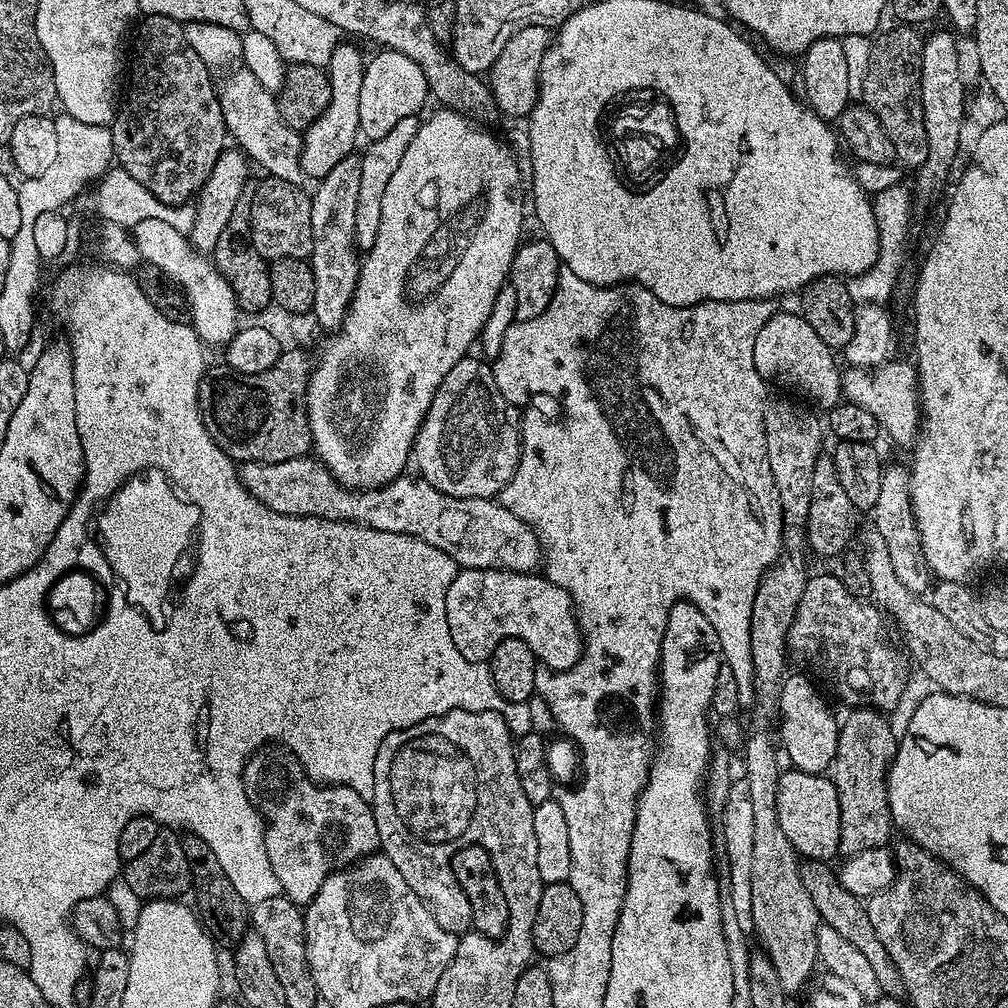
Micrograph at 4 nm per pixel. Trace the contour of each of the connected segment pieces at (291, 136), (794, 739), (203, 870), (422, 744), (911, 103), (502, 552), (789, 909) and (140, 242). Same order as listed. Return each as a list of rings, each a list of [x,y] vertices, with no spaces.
[[[243,66],[229,71],[224,81],[219,81],[218,95],[222,106],[222,118],[227,135],[232,136],[241,152],[253,165],[265,168],[269,177],[299,185],[302,180],[300,168],[301,133],[286,126],[276,105],[276,96],[250,74]]]
[[[787,675],[778,693],[776,706],[777,709],[780,708],[779,743],[782,745],[783,755],[786,760],[788,755],[788,760],[792,763],[789,765],[795,771],[824,774],[831,769],[832,760],[836,756],[838,720],[832,717],[831,710],[818,692],[819,687],[807,675],[799,675]]]
[[[188,834],[180,841],[186,854],[186,862],[192,879],[190,888],[196,891],[195,911],[198,913],[205,929],[211,932],[212,939],[221,945],[235,946],[250,931],[250,905],[244,901],[242,894],[234,890],[230,878],[226,878],[226,870],[222,870],[222,862],[218,862],[218,854],[202,842],[202,838]]]
[[[458,710],[448,711],[444,715],[438,715],[434,718],[424,719],[412,727],[400,728],[398,731],[392,731],[378,746],[378,754],[374,758],[374,790],[370,794],[370,803],[374,822],[378,826],[378,838],[380,839],[380,848],[383,855],[391,856],[394,866],[398,866],[398,874],[418,894],[418,898],[424,900],[424,904],[434,914],[434,922],[442,926],[442,930],[464,934],[472,928],[472,916],[470,902],[467,901],[466,894],[454,878],[451,872],[451,856],[463,847],[470,847],[474,844],[482,847],[493,860],[494,870],[500,868],[498,876],[505,876],[507,872],[536,872],[538,870],[538,842],[534,842],[534,814],[532,809],[534,805],[522,788],[520,782],[515,737],[509,730],[509,726],[502,713],[498,711],[466,711]]]
[[[901,23],[895,27],[885,27],[872,40],[862,100],[878,118],[878,122],[882,122],[882,130],[886,130],[890,146],[894,146],[895,163],[904,170],[919,170],[922,162],[926,162],[928,153],[926,122],[922,122],[922,54],[925,37],[919,27]]]
[[[306,455],[290,458],[286,462],[245,460],[239,465],[238,475],[244,483],[244,489],[251,496],[258,498],[258,502],[265,504],[270,510],[278,510],[278,514],[346,520],[349,524],[361,524],[374,530],[417,536],[422,542],[430,542],[430,546],[438,546],[442,554],[450,554],[452,561],[460,568],[504,568],[508,572],[535,573],[542,564],[540,539],[536,537],[536,532],[529,524],[522,522],[522,518],[506,510],[506,506],[499,499],[486,496],[454,498],[450,494],[442,494],[442,490],[434,490],[430,482],[421,480],[416,474],[399,476],[397,480],[391,480],[380,488],[353,490],[336,481],[326,465],[311,455]]]
[[[757,803],[754,810],[754,850],[751,871],[751,897],[753,899],[754,936],[760,939],[759,947],[770,958],[784,991],[795,994],[818,968],[816,955],[816,929],[822,921],[814,902],[802,886],[798,857],[786,850],[782,826],[778,826],[776,809],[771,803]]]
[[[160,214],[144,216],[136,225],[133,223],[130,235],[136,243],[141,261],[156,266],[165,278],[187,296],[190,310],[193,312],[192,327],[200,335],[201,341],[208,346],[227,345],[241,323],[239,320],[240,316],[242,317],[242,309],[236,303],[234,290],[216,269],[213,261],[207,255],[197,252],[187,235],[170,222],[166,222]]]

